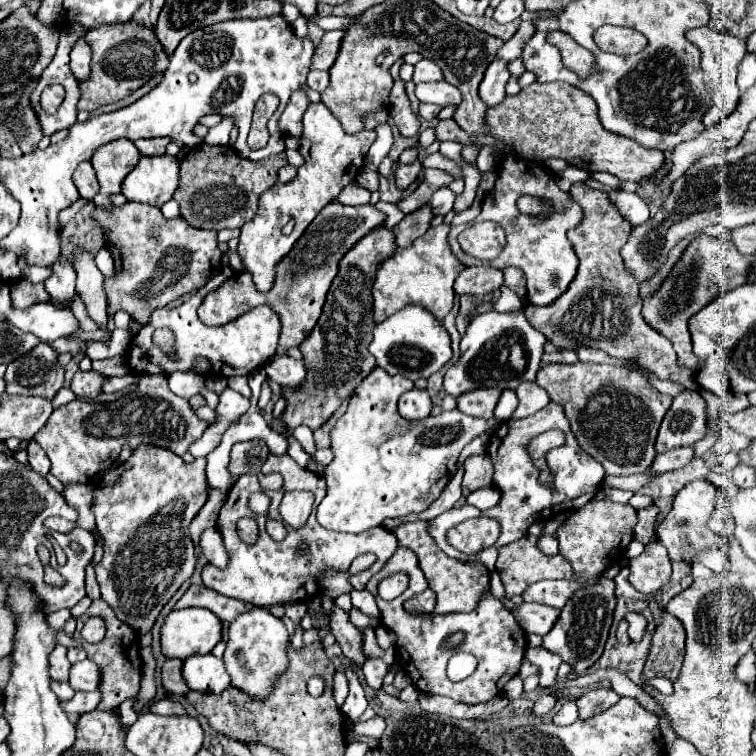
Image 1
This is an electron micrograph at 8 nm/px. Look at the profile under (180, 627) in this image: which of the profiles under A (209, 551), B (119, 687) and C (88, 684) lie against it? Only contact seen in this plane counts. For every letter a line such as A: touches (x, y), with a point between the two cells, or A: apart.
A: apart
B: apart
C: apart

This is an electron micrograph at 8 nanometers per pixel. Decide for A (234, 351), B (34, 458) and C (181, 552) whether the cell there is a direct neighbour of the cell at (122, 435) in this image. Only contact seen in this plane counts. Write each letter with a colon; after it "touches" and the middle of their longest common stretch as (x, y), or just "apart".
A: touches (153, 374)
B: touches (45, 453)
C: touches (158, 446)

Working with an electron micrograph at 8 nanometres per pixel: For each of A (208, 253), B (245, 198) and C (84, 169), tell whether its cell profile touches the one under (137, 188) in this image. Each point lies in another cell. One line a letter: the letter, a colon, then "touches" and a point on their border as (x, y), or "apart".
A: touches (144, 203)
B: touches (178, 180)
C: apart

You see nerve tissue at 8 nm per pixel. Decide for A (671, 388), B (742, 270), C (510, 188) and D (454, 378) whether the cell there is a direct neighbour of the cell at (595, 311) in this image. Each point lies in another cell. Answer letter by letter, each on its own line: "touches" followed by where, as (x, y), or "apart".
A: touches (668, 378)
B: touches (665, 338)
C: touches (572, 246)
D: touches (542, 334)

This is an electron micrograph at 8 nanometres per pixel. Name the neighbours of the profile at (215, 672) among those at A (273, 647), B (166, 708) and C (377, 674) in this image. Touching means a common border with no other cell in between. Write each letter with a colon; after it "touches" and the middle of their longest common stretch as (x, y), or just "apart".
A: touches (226, 671)
B: apart
C: apart

